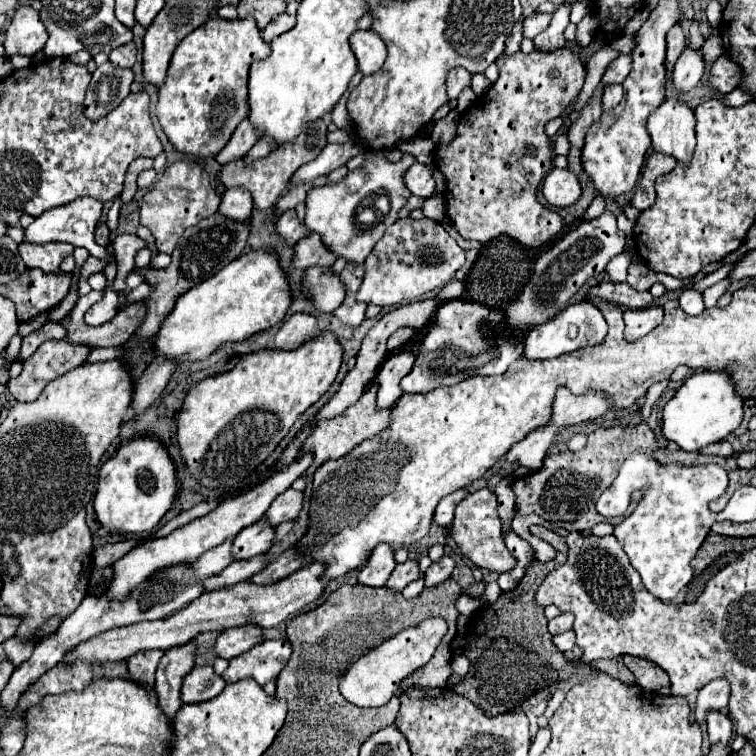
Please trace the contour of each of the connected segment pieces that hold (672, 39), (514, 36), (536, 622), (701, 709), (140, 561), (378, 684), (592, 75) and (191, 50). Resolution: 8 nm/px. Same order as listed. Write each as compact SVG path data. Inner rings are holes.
M675 24L669 32L667 32L667 70L671 72L679 54L685 50L685 34L681 30L679 24Z
M517 22L517 24L513 26L513 30L511 30L511 34L507 36L503 54L505 54L505 56L511 56L511 54L519 52L519 48L521 48L521 40L523 40L523 36L521 36L521 22Z
M531 526L529 530L539 538L561 540L553 542L553 546L561 546L561 552L557 552L557 556L547 564L533 562L531 570L525 572L525 578L519 582L517 588L503 592L495 604L481 610L477 626L485 624L485 628L471 628L471 632L467 634L465 656L471 660L469 674L461 684L451 686L453 692L469 698L487 716L511 712L521 706L533 692L551 682L565 680L575 672L575 666L565 658L565 654L559 654L559 650L555 650L555 644L551 642L551 634L547 630L547 618L543 616L543 606L535 604L535 592L543 578L565 562L567 544L563 542L563 536L543 526Z
M715 678L707 686L703 686L697 698L697 710L695 710L697 722L705 720L707 710L723 710L729 702L729 690L731 686L723 678Z
M307 452L301 458L295 458L291 464L283 466L279 472L273 472L265 482L257 484L255 488L251 488L251 490L247 490L247 492L243 492L239 496L223 500L213 512L209 512L203 518L195 518L193 522L189 522L183 528L177 528L167 538L159 538L159 540L153 540L153 542L139 544L137 548L133 548L131 552L127 552L121 560L117 560L113 564L113 580L111 580L111 586L109 586L107 594L113 596L113 598L125 598L139 582L143 582L143 578L151 576L155 570L167 568L167 566L175 566L179 562L193 562L195 558L199 558L199 554L203 554L203 552L219 546L225 538L235 536L243 528L255 524L269 510L271 502L281 492L285 492L287 488L291 488L291 484L297 478L301 478L305 474L305 470L311 466L311 462L313 462L313 456L311 456L311 452Z
M427 618L419 626L407 628L401 634L389 638L387 642L383 642L369 654L361 656L341 676L341 682L339 682L341 696L359 708L385 706L393 696L399 694L399 684L433 658L439 642L445 634L447 634L447 622L443 622L443 618Z
M603 46L599 52L595 52L595 54L591 56L591 60L589 60L589 64L587 64L585 86L583 86L583 90L579 92L573 110L579 110L579 108L583 108L583 106L589 102L593 90L597 88L597 84L601 82L601 78L603 78L603 74L605 74L605 68L607 68L617 56L619 56L619 52L613 50L611 46Z
M209 18L207 24L193 30L173 52L167 78L159 86L157 120L175 150L197 158L217 156L229 142L239 122L249 114L247 76L255 60L269 56L269 44L263 42L251 18L221 20Z

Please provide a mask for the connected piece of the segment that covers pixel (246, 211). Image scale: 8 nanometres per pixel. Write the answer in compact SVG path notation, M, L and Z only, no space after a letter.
M227 188L223 194L223 202L219 206L219 214L229 216L231 220L249 220L253 212L253 198L245 188Z

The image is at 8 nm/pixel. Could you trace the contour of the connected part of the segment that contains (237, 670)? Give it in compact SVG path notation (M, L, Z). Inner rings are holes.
M265 640L259 646L253 646L253 650L247 650L229 660L229 668L223 672L223 680L231 684L251 676L259 686L263 686L279 676L289 656L291 644L287 640Z

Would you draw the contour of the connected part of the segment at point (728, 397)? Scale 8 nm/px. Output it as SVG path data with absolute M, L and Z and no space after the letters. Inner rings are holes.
M725 370L695 372L663 408L663 436L677 442L685 452L697 452L705 444L721 442L733 434L743 420L743 398L735 390L735 382Z

